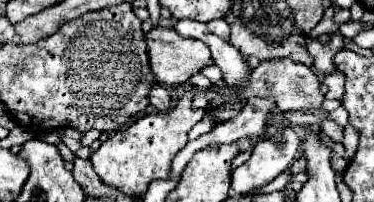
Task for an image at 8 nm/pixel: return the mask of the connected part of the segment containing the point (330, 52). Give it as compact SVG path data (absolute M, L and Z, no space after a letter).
M332 33L332 39L328 45L322 45L318 39L314 41L308 41L308 51L310 55L314 57L314 67L322 73L322 75L328 75L328 73L334 73L338 71L336 65L334 65L334 55L342 49L342 35L340 33Z

